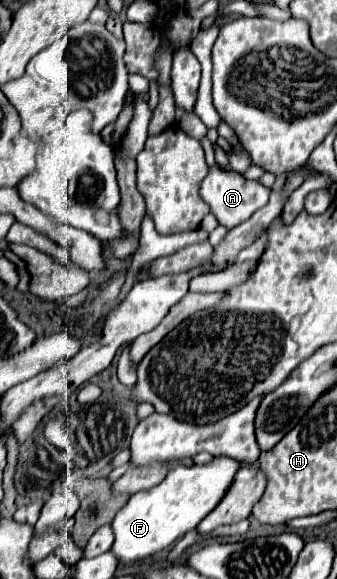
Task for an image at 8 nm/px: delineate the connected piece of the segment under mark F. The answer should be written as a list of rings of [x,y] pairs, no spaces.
[[[217,457],[207,465],[173,465],[173,469],[169,469],[167,477],[159,485],[149,491],[135,493],[117,511],[115,519],[111,521],[111,529],[115,535],[111,553],[117,557],[119,563],[131,563],[173,545],[185,533],[195,529],[201,519],[209,515],[209,511],[215,509],[215,505],[229,489],[239,465],[241,463],[229,457]]]

